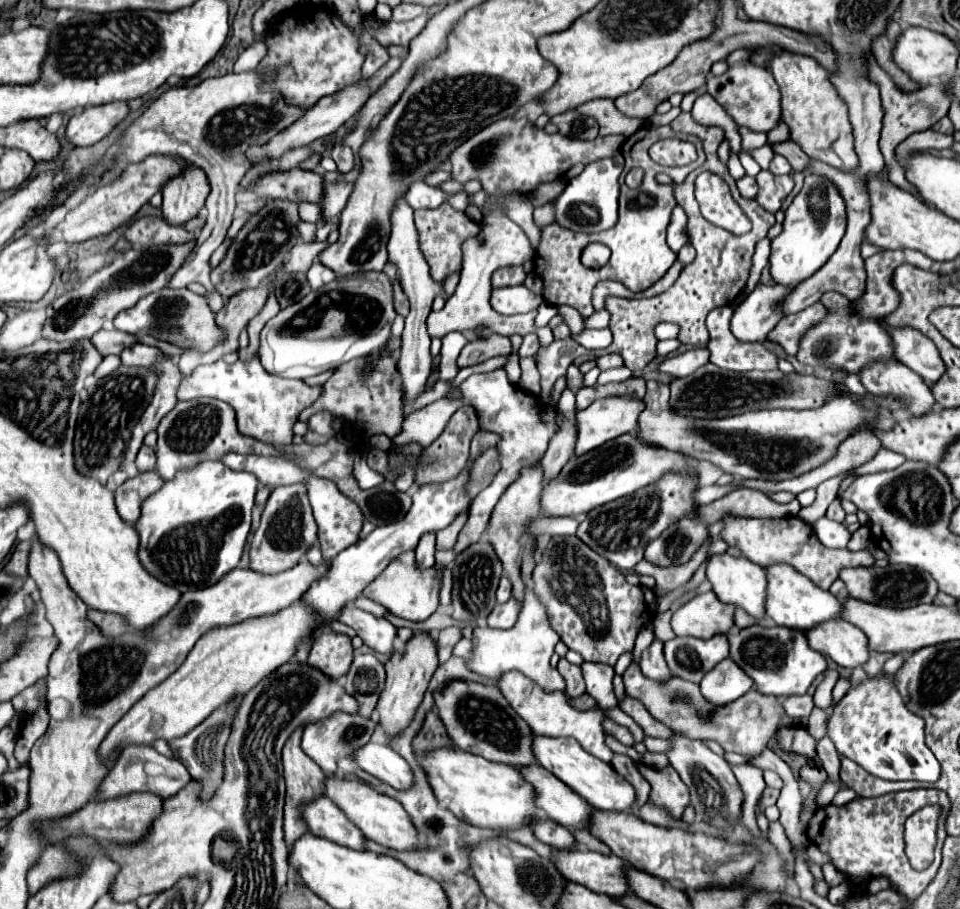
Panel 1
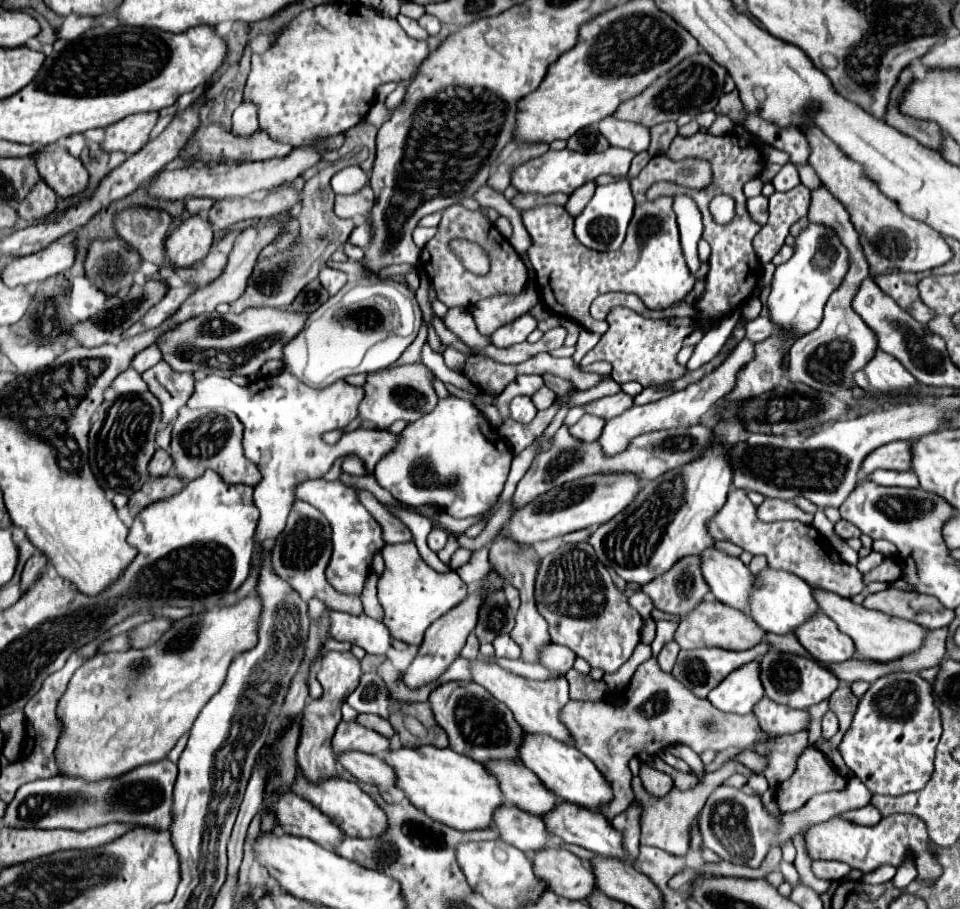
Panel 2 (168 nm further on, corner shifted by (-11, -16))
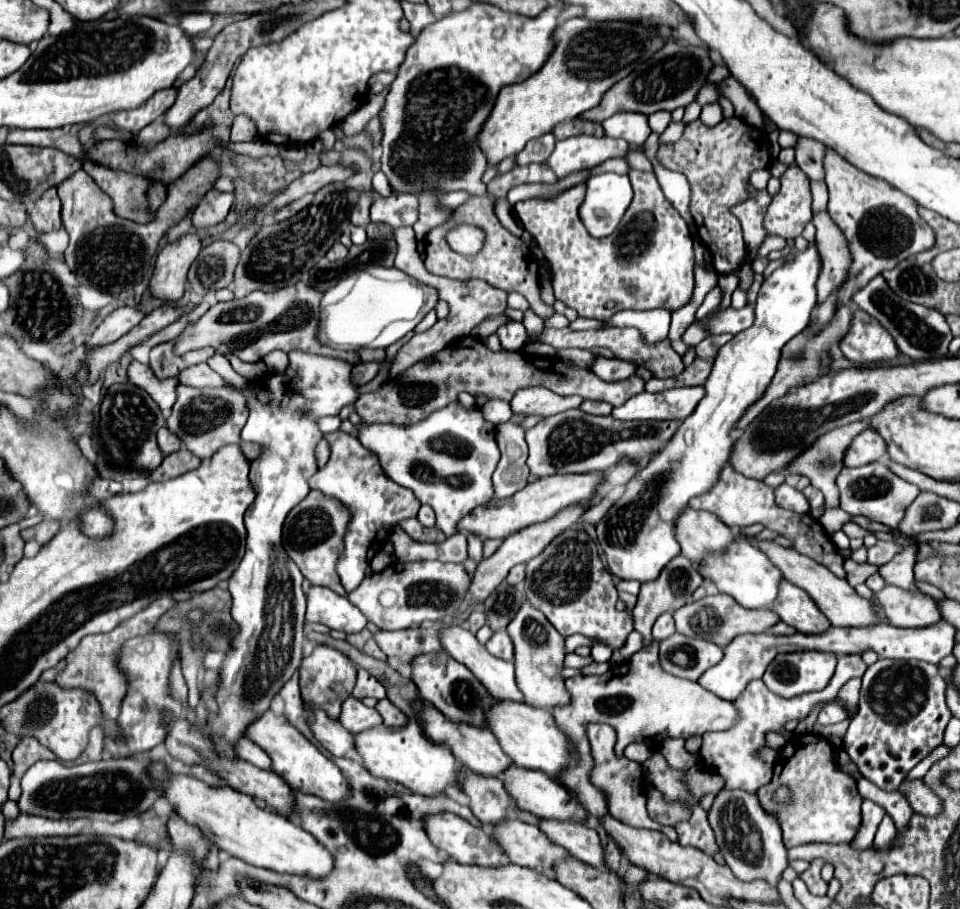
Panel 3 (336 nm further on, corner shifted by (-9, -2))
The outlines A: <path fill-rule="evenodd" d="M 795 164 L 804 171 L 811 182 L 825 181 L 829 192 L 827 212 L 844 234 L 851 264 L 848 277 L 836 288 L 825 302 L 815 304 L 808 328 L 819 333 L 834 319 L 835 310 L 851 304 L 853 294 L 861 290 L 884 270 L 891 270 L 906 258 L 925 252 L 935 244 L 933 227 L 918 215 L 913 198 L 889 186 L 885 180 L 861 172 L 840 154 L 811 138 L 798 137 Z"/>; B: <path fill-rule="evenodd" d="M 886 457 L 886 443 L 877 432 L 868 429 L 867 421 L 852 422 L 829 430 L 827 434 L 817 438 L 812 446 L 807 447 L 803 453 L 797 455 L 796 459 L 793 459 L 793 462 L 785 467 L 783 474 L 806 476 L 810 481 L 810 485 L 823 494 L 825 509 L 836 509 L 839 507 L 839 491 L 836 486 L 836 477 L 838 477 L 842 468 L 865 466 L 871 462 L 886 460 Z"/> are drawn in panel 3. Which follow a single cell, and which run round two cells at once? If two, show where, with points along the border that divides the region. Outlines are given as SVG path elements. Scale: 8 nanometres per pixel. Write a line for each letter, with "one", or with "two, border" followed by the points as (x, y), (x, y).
A: two, border (826, 148), (823, 158), (825, 180)
B: two, border (867, 429), (863, 429), (857, 434), (843, 451), (842, 462), (844, 466)

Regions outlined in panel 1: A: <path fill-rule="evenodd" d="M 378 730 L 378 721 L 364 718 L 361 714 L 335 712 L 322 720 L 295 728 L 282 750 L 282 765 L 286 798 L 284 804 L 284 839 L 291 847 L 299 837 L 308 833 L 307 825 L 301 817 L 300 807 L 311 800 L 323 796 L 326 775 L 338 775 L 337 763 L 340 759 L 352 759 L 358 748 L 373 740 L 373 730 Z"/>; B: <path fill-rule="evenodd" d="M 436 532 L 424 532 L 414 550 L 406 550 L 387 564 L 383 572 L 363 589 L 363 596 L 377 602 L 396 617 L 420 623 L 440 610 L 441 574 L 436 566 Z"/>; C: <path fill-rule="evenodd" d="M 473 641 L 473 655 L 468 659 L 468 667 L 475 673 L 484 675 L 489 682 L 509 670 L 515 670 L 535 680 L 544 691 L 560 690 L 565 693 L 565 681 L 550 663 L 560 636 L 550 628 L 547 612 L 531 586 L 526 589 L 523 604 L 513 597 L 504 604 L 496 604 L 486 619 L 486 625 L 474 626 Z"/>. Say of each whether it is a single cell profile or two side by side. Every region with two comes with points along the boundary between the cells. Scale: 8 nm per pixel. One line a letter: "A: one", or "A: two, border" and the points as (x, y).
A: two, border (305, 725), (301, 734), (300, 746), (326, 774)
B: two, border (414, 550), (415, 563), (419, 567), (433, 567)
C: two, border (523, 604), (518, 611), (517, 619), (509, 628), (501, 629), (486, 625)

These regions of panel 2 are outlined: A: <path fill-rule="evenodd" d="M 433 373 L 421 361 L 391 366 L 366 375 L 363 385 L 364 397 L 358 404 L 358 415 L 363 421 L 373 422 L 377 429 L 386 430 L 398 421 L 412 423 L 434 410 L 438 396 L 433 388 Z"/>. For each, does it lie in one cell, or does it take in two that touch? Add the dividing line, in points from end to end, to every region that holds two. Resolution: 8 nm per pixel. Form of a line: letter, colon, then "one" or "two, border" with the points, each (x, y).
A: one

